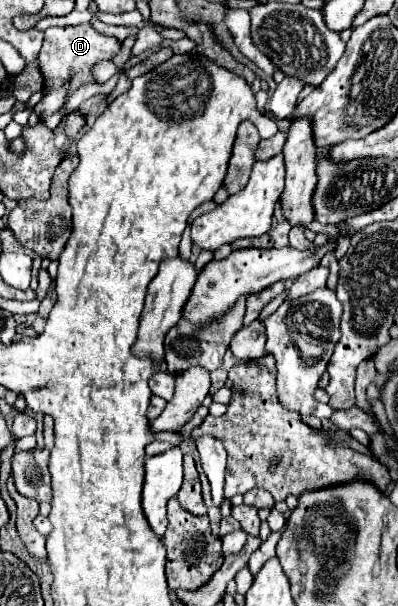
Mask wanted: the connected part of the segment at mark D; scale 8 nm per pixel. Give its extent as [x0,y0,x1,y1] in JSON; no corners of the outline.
[39,24,121,94]

